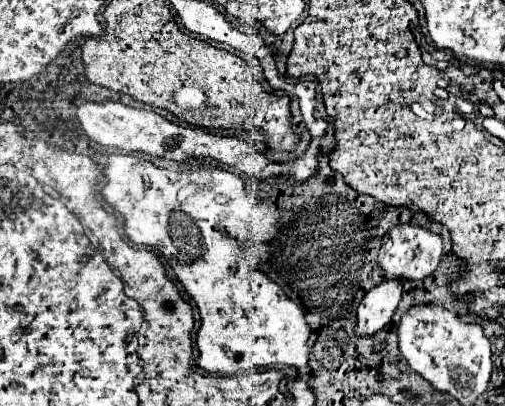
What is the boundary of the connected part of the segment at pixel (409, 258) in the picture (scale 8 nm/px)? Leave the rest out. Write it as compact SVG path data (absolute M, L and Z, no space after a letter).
M397 225L391 227L389 233L383 237L383 245L379 249L377 265L381 269L383 279L397 279L397 281L419 281L429 277L443 255L441 237L431 233L427 227L413 227L413 225Z

